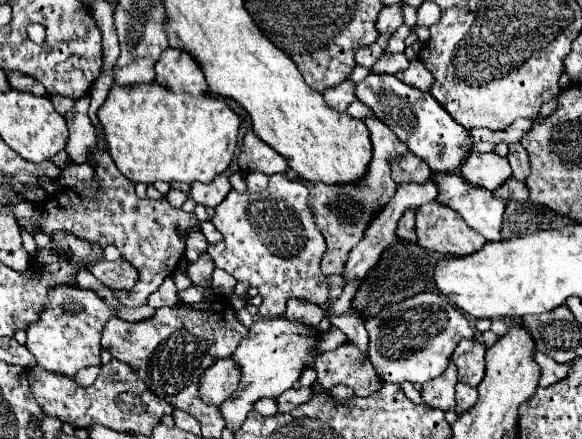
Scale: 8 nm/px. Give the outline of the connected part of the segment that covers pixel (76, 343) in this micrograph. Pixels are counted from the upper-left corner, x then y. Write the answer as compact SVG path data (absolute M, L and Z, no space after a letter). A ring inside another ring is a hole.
M58 287L50 293L50 299L46 303L46 309L40 315L38 323L28 325L28 351L36 357L38 365L52 373L74 377L80 369L100 365L100 335L104 329L104 323L114 315L114 311L102 303L102 299L80 287ZM64 311L80 311L78 315L70 315Z

